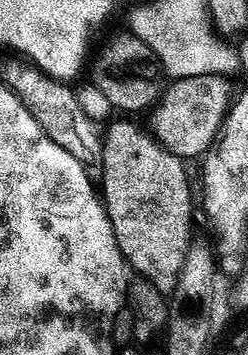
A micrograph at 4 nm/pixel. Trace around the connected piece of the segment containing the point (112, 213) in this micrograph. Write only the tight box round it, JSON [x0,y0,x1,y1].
[98,116,194,292]

